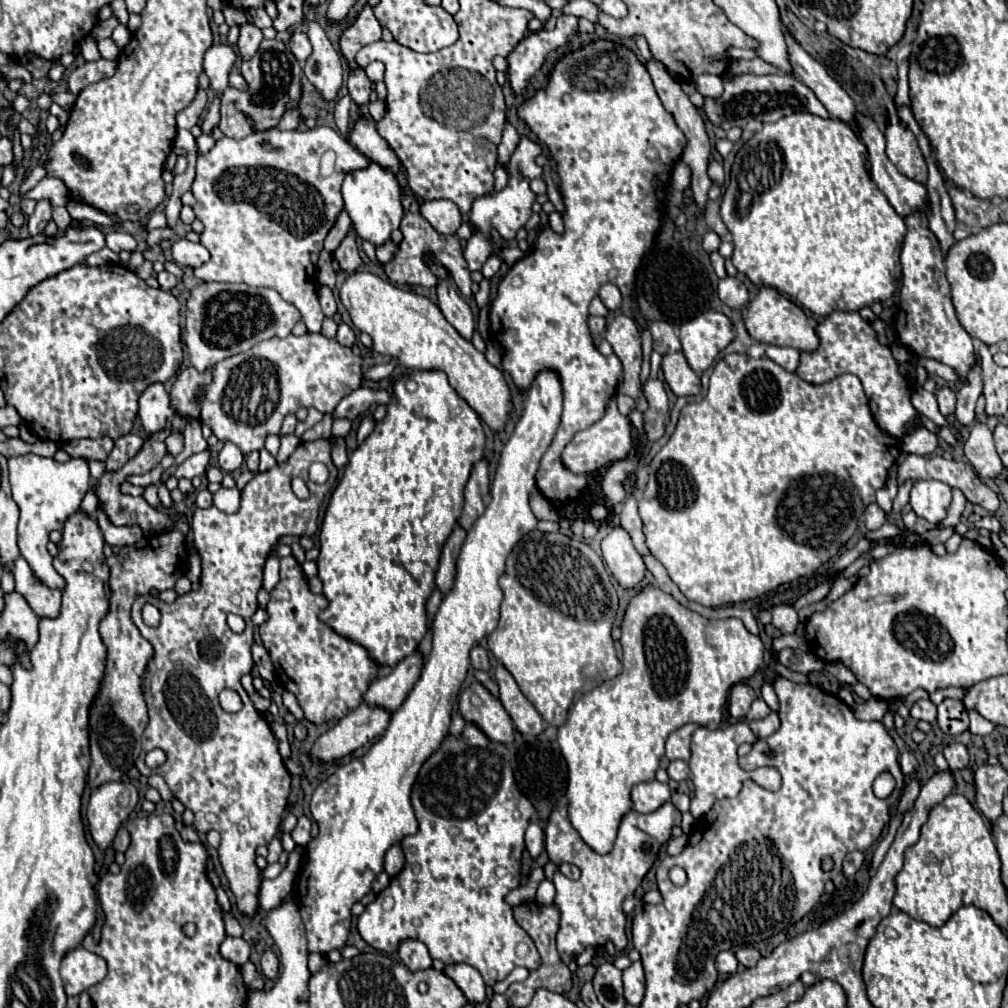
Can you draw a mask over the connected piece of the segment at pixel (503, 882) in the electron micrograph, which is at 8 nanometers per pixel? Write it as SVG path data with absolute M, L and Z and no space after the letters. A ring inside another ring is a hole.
M467 725L463 735L459 739L447 735L443 745L425 761L425 765L421 767L419 771L419 781L413 785L413 793L411 793L411 803L413 803L413 809L415 809L415 815L417 815L417 821L419 821L419 831L415 835L409 835L401 841L401 847L403 847L403 853L405 853L405 867L399 875L395 875L391 879L391 885L377 895L377 899L365 907L365 911L361 913L359 917L359 923L357 923L357 929L361 933L361 937L375 949L379 951L385 951L385 953L395 953L397 947L399 947L399 941L405 939L405 937L415 937L419 941L423 941L429 949L429 955L433 959L441 959L443 963L469 963L473 965L485 979L487 985L493 985L495 981L503 981L515 967L527 967L527 969L537 969L539 967L539 953L531 941L531 937L517 925L517 921L513 919L513 911L511 907L505 903L505 895L515 889L521 881L521 853L525 849L525 843L523 843L523 835L525 835L525 829L531 821L531 815L533 815L533 805L531 801L519 791L517 783L515 783L515 777L513 777L513 769L511 769L511 753L509 749L503 745L503 743L495 743L495 741L489 741L475 725ZM385 897L393 897L395 905L391 911L385 911L383 909L383 899ZM519 943L525 943L529 947L529 953L527 955L517 955L517 945Z

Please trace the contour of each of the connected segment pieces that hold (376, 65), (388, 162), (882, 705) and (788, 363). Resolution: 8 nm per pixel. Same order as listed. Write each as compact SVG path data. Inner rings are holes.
M373 61L371 65L367 65L365 67L365 73L367 73L367 77L373 81L373 83L377 83L377 81L383 81L383 65L379 63L379 61Z
M357 119L351 129L351 145L355 145L371 161L391 169L397 175L401 187L407 187L407 177L405 177L405 173L399 171L399 159L393 153L393 149L389 147L389 143L377 135L375 123Z
M871 697L869 701L859 701L853 711L855 711L855 717L857 719L873 719L873 721L881 721L887 713L887 701L883 699L877 699L877 697Z
M769 345L767 347L767 357L771 361L775 361L777 365L781 365L785 371L795 371L797 365L799 365L799 351L791 349L791 347Z

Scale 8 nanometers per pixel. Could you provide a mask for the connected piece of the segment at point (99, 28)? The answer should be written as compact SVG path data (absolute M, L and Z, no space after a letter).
M113 15L111 19L107 19L107 21L99 21L95 27L93 27L93 31L91 31L91 35L99 41L99 39L105 39L105 37L111 37L111 33L113 33L113 29L119 25L119 19Z

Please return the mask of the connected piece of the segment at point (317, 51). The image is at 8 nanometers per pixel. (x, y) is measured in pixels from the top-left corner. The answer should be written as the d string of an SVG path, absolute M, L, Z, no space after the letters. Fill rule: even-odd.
M309 21L309 31L307 31L311 43L313 43L313 53L311 57L303 63L303 73L305 77L313 83L313 87L325 97L325 99L335 99L339 87L341 87L341 59L339 53L333 49L327 31L319 21Z

